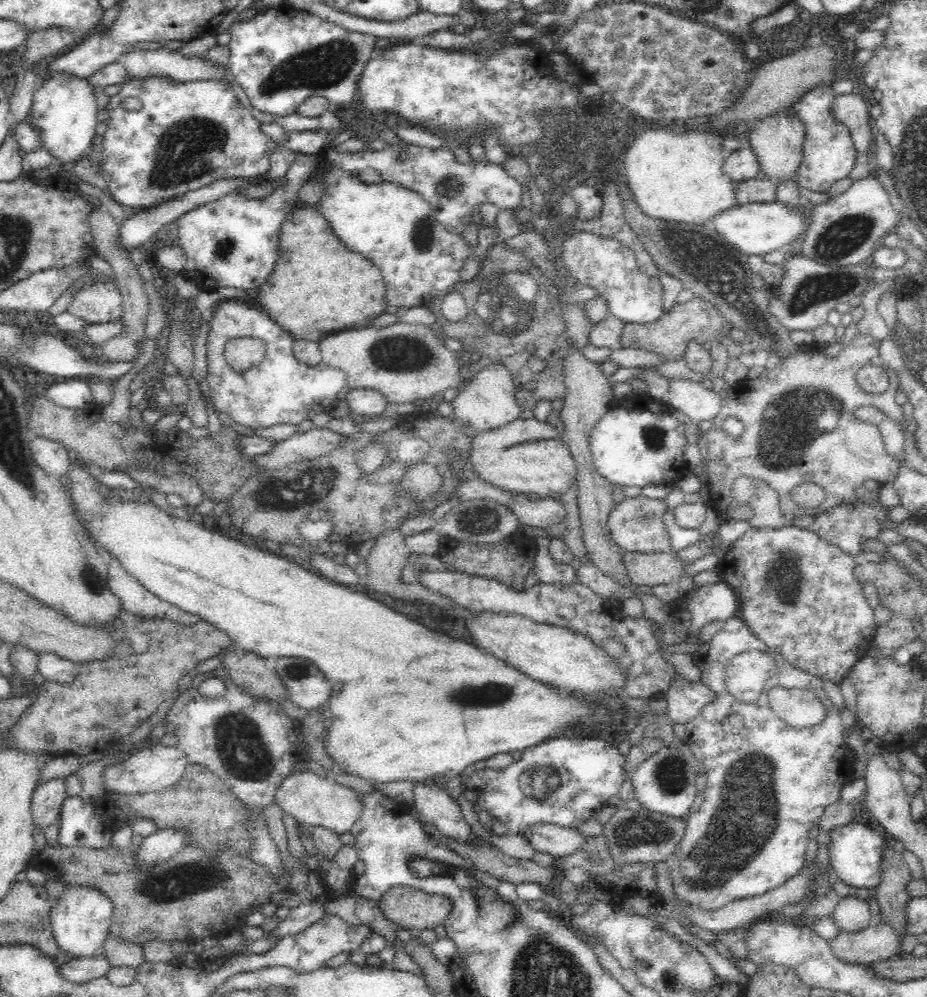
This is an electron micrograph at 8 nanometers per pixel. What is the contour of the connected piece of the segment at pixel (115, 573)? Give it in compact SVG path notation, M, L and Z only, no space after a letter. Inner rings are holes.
M106 550L104 554L108 556L108 566L110 566L108 586L110 586L110 592L114 592L114 596L122 604L122 610L140 618L170 618L172 622L178 622L184 626L202 622L200 616L184 612L178 606L148 592L148 588L144 588L142 582L138 582L134 576L130 576L130 572L122 568L118 556L108 554Z

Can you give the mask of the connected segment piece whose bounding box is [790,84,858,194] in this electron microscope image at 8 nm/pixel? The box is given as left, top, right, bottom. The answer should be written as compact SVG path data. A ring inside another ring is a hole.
M830 84L826 86L816 86L812 90L808 90L792 108L790 108L790 116L798 118L804 124L804 132L806 132L806 140L802 146L802 164L800 164L800 172L798 172L798 184L802 188L808 188L812 192L828 192L832 188L834 182L848 178L850 170L854 168L854 160L856 160L856 148L850 140L850 132L846 126L836 124L832 118L832 110L830 104L836 98L834 90Z

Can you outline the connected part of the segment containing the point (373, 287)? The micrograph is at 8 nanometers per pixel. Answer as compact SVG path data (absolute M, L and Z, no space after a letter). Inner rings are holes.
M296 204L294 210L290 210L286 220L282 222L278 260L274 264L274 272L258 290L258 302L262 310L294 338L318 342L320 338L326 338L332 332L366 328L374 318L384 314L384 308L388 306L386 294L388 294L388 288L386 288L382 270L366 256L346 248L340 242L340 238L334 234L328 220L320 216L316 206Z

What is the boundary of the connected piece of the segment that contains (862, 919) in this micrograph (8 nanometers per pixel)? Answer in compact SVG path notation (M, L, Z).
M858 898L842 900L836 908L836 912L832 914L832 918L836 920L836 926L840 928L842 934L862 932L864 928L868 928L876 922L874 914L870 912L868 902L862 902Z

